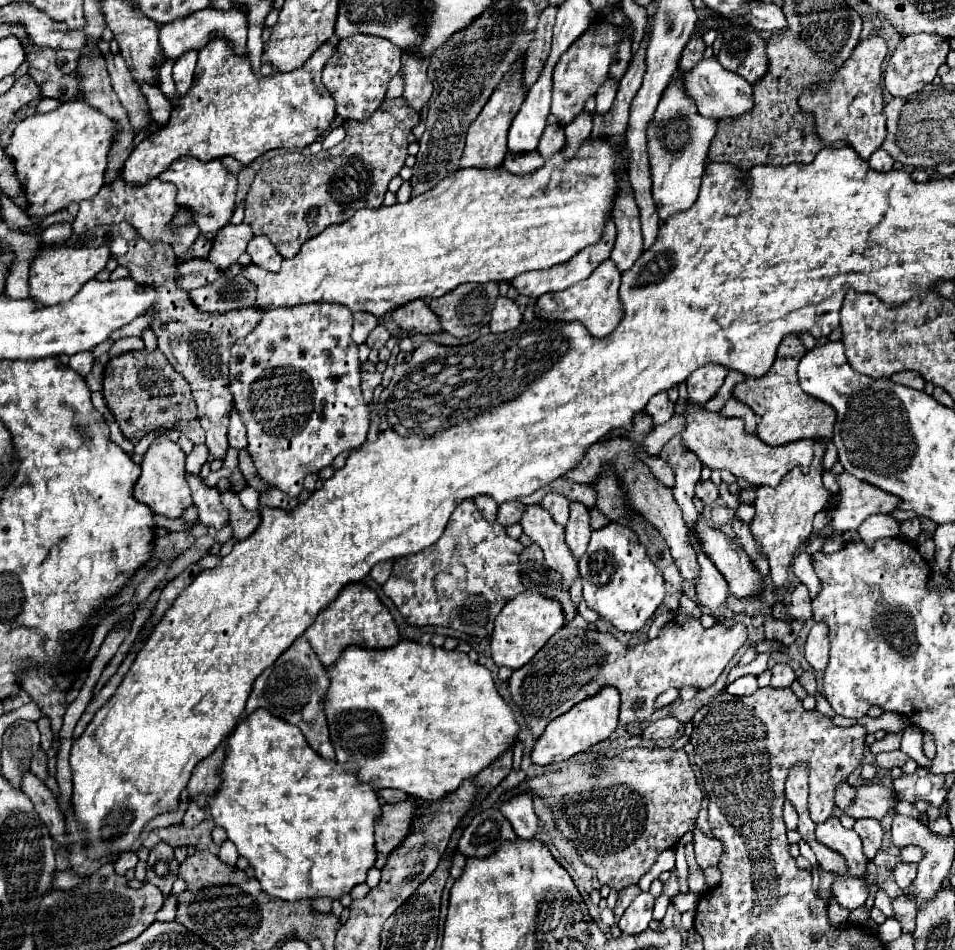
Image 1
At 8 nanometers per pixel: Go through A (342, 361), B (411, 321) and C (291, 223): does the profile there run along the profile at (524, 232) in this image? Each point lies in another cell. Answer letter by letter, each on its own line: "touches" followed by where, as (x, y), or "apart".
A: touches (314, 302)
B: touches (406, 302)
C: touches (329, 225)

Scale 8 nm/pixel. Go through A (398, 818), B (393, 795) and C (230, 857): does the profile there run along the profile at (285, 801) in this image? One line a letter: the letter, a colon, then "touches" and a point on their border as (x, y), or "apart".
A: touches (374, 828)
B: touches (377, 795)
C: touches (234, 845)

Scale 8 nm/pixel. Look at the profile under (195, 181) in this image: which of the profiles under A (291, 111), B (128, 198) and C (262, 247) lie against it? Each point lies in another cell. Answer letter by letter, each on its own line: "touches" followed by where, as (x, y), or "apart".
A: touches (186, 156)
B: touches (175, 188)
C: apart

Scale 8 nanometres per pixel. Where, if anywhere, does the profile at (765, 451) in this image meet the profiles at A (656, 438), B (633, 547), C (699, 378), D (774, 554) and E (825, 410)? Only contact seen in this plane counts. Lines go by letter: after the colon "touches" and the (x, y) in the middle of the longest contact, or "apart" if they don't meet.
A: touches (682, 424)
B: apart
C: touches (695, 402)
D: touches (794, 468)
E: touches (783, 443)

